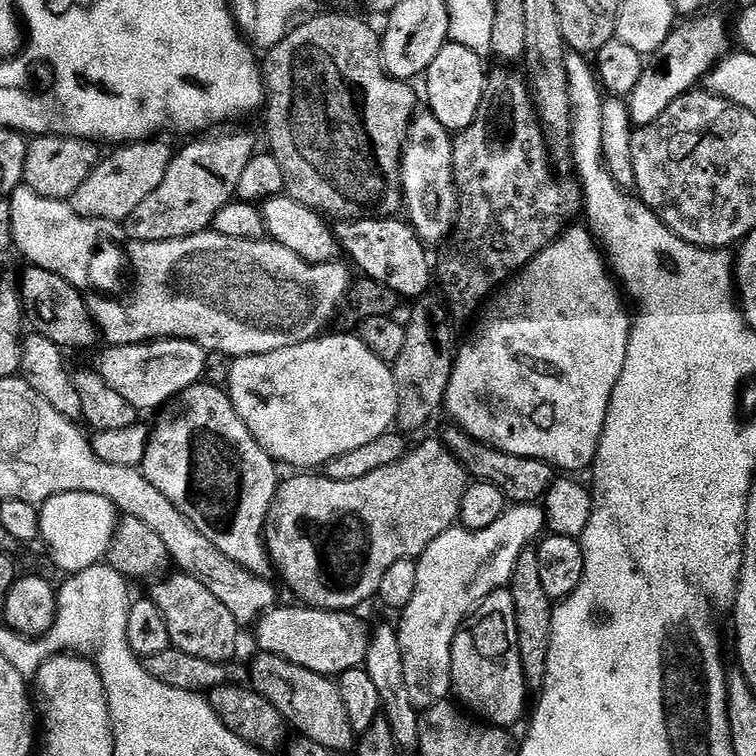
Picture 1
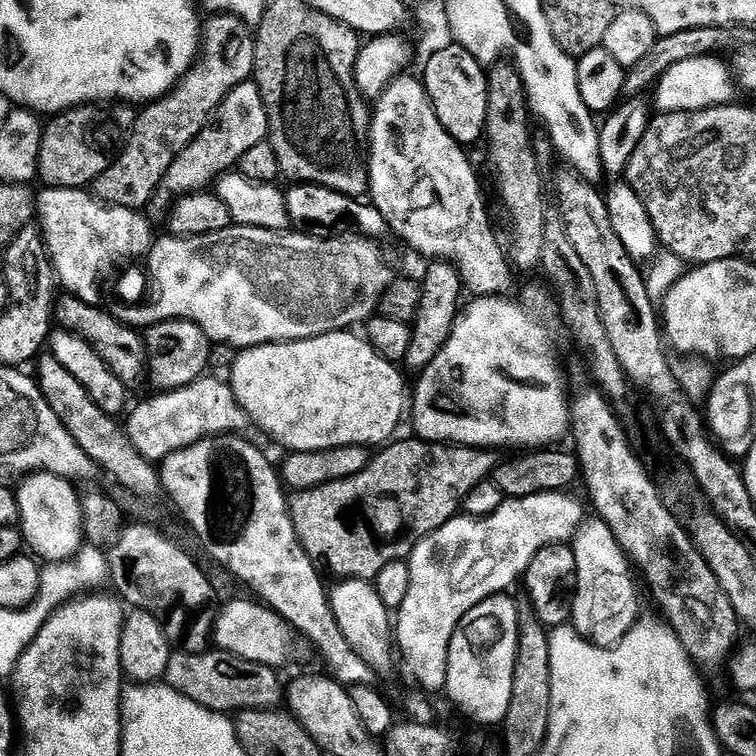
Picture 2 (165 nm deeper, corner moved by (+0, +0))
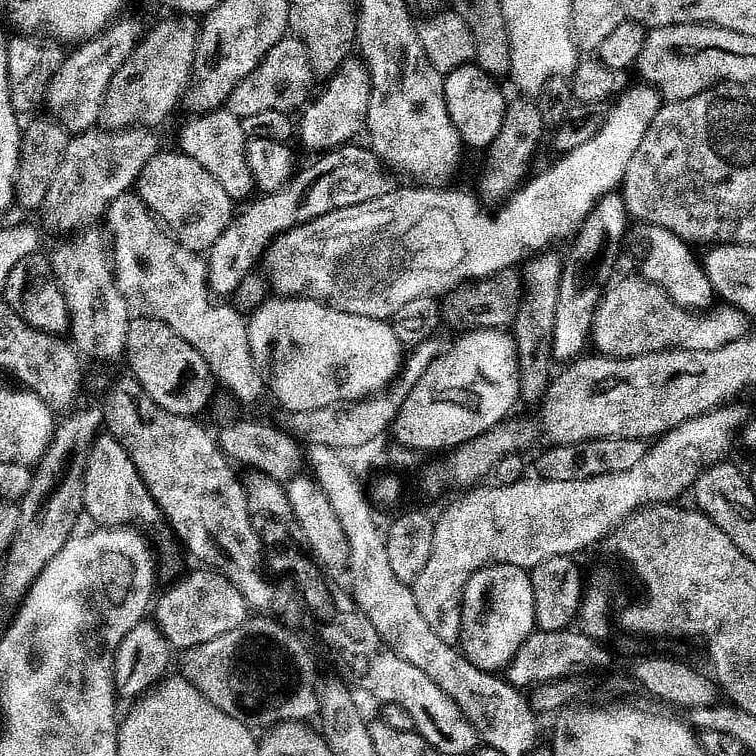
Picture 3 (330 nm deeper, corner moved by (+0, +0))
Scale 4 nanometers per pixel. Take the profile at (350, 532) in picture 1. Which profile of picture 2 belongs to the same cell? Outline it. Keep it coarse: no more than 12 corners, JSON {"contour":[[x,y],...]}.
{"contour":[[419,438],[296,492],[306,554],[375,581],[457,515],[492,450]]}

